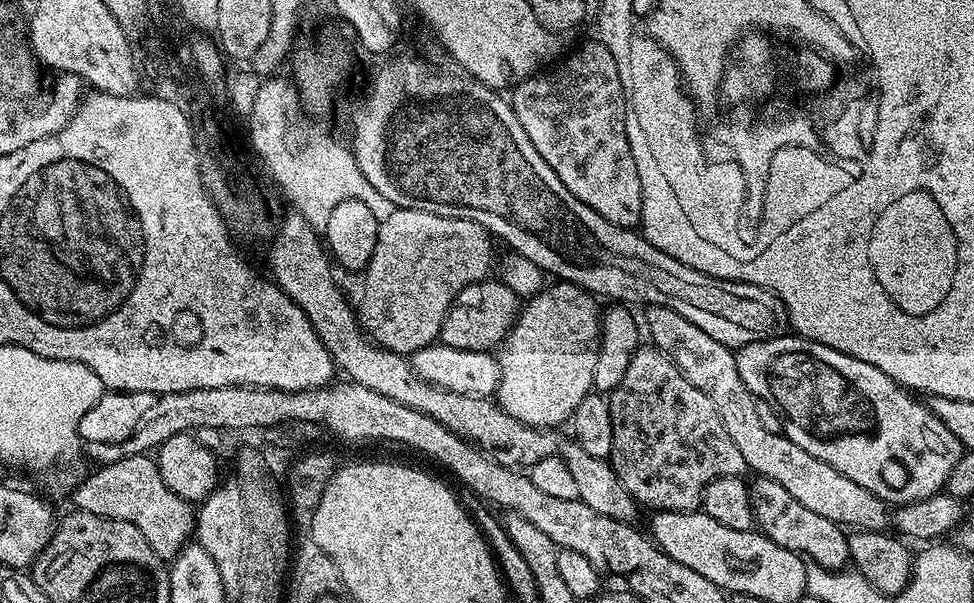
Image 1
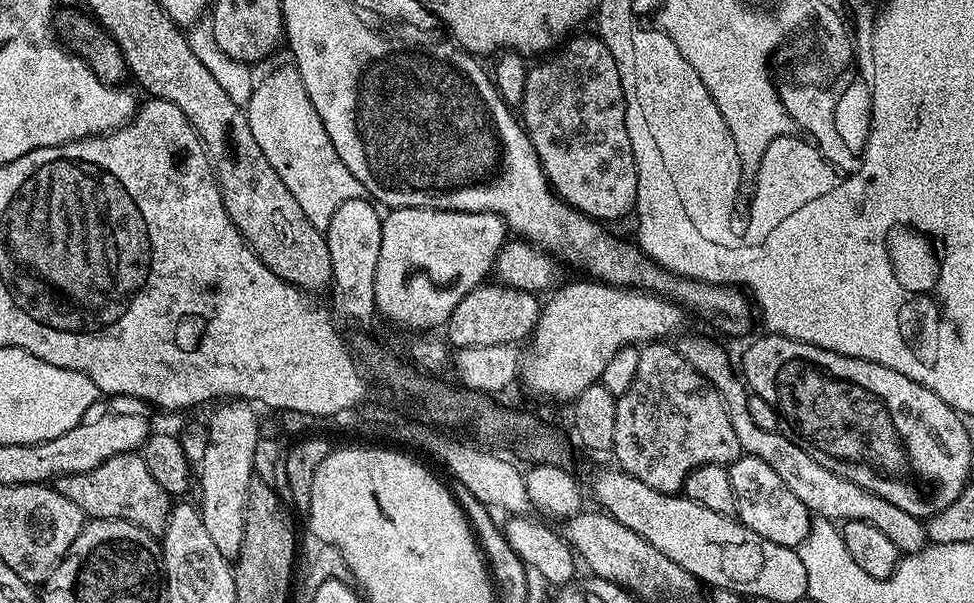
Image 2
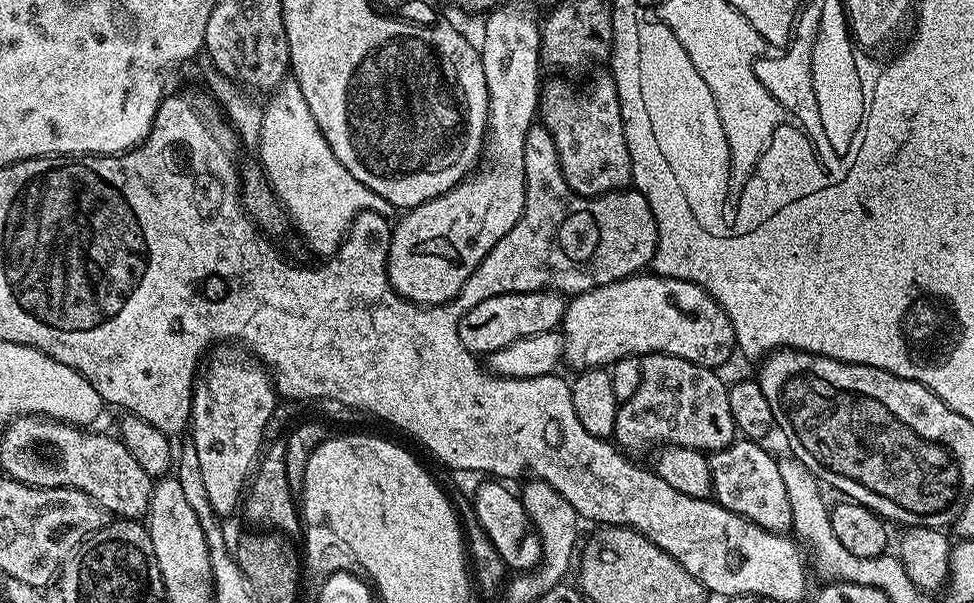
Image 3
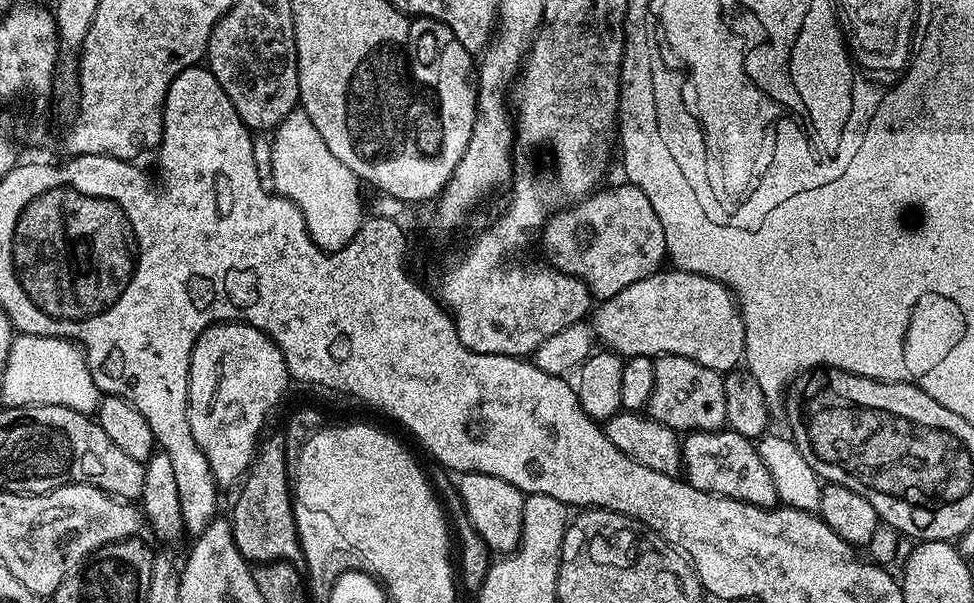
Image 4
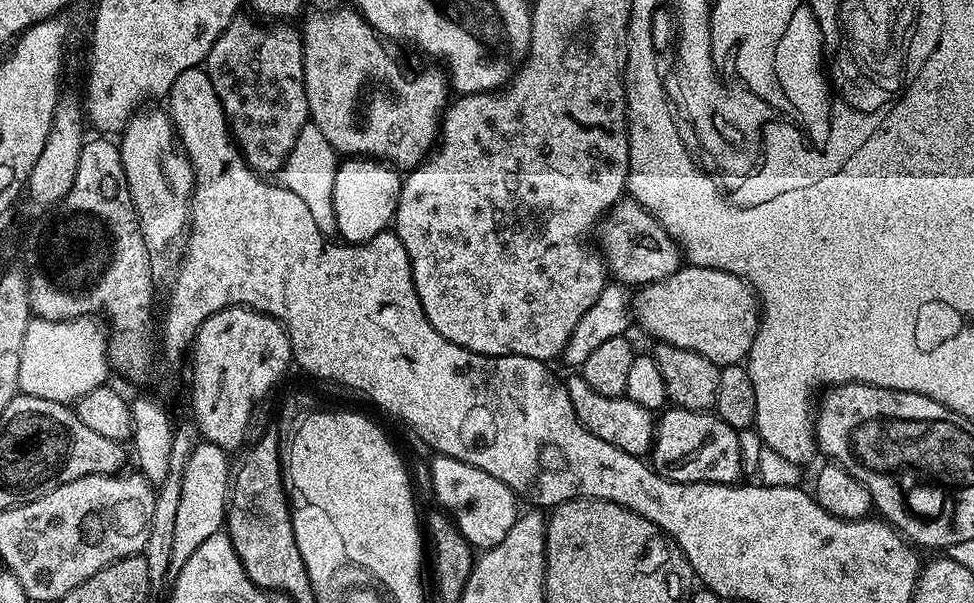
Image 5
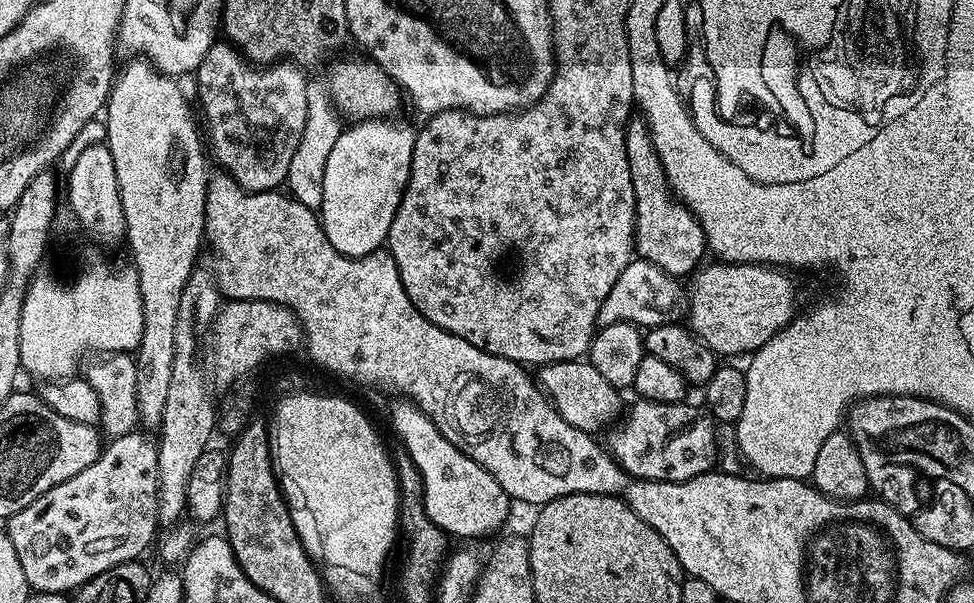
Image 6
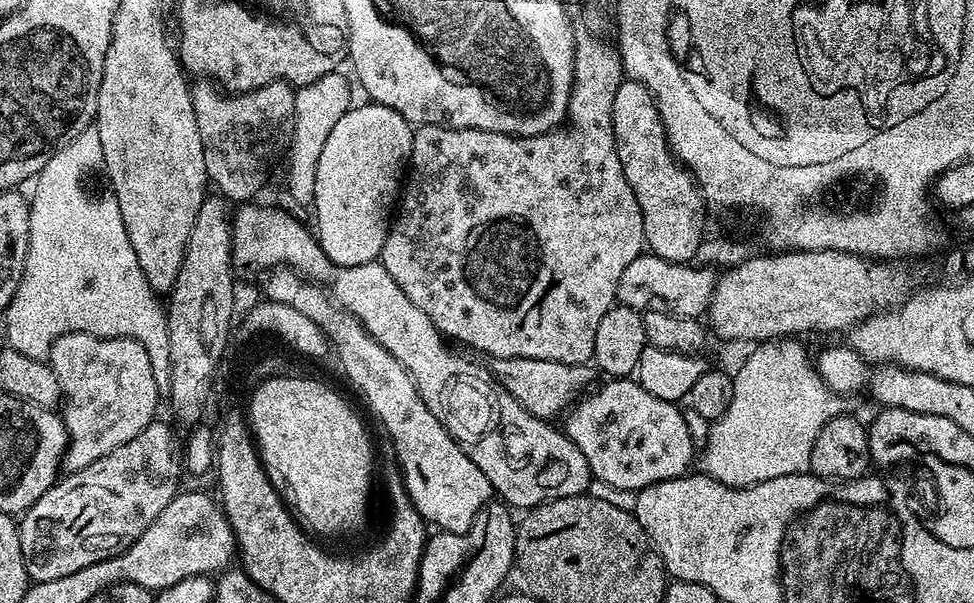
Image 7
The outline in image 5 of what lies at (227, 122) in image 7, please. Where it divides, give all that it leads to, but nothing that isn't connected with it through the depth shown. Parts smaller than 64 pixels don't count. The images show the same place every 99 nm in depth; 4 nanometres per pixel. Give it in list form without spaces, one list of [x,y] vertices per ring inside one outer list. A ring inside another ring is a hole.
[[[240,14],[237,15],[236,19],[230,22],[230,26],[226,26],[226,30],[220,35],[218,42],[214,42],[214,46],[208,52],[206,71],[210,78],[210,82],[214,84],[214,94],[218,94],[218,102],[222,102],[222,110],[228,119],[228,129],[232,131],[232,138],[236,141],[236,145],[240,147],[240,152],[244,156],[244,161],[258,174],[268,174],[264,172],[279,173],[284,167],[286,158],[290,154],[290,150],[294,146],[298,134],[310,120],[308,103],[306,102],[306,86],[304,85],[304,42],[301,33],[297,31],[297,29],[295,32],[295,30],[288,25],[291,23],[261,22],[256,18],[251,19],[252,20],[247,20],[244,14]]]

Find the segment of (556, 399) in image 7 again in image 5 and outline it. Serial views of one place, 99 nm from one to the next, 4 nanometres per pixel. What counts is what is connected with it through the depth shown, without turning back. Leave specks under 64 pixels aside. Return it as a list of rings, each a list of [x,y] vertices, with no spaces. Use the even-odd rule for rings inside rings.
[[[572,374],[572,377],[567,377],[566,383],[570,402],[574,406],[574,414],[578,414],[578,422],[582,422],[582,426],[586,426],[586,430],[590,430],[590,434],[594,434],[594,438],[602,438],[602,442],[610,442],[610,446],[618,446],[618,450],[626,450],[626,454],[631,456],[644,458],[651,453],[652,439],[656,437],[657,422],[653,409],[646,406],[638,406],[638,402],[634,402],[625,395],[603,396],[598,394],[591,389],[590,384],[580,374]]]

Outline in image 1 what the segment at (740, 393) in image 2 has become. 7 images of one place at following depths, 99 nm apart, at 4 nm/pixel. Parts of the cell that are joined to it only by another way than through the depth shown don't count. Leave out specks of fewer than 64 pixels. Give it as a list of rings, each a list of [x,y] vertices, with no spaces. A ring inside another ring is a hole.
[[[652,306],[647,309],[647,312],[648,328],[646,324],[646,332],[647,335],[648,332],[652,335],[651,343],[660,351],[665,352],[676,363],[678,370],[682,370],[684,377],[694,382],[694,386],[698,386],[698,390],[702,390],[702,394],[706,394],[714,402],[722,418],[722,426],[726,426],[726,434],[730,434],[734,446],[738,446],[742,458],[746,458],[746,466],[749,470],[756,476],[765,476],[778,482],[778,486],[786,489],[793,498],[798,498],[802,506],[814,510],[814,514],[822,514],[822,518],[830,518],[838,525],[856,524],[852,526],[869,532],[885,531],[889,527],[891,513],[884,501],[878,499],[870,490],[858,486],[858,482],[850,482],[850,478],[838,474],[834,466],[826,466],[826,462],[814,458],[814,454],[806,454],[802,446],[794,446],[794,442],[790,442],[788,436],[771,432],[766,430],[766,426],[762,426],[762,421],[758,419],[757,399],[746,386],[746,382],[742,382],[742,374],[738,374],[736,352],[733,349],[722,346],[722,342],[714,342],[710,334],[698,330],[694,322],[686,322],[686,318],[682,318],[682,314],[674,314],[674,310]]]

